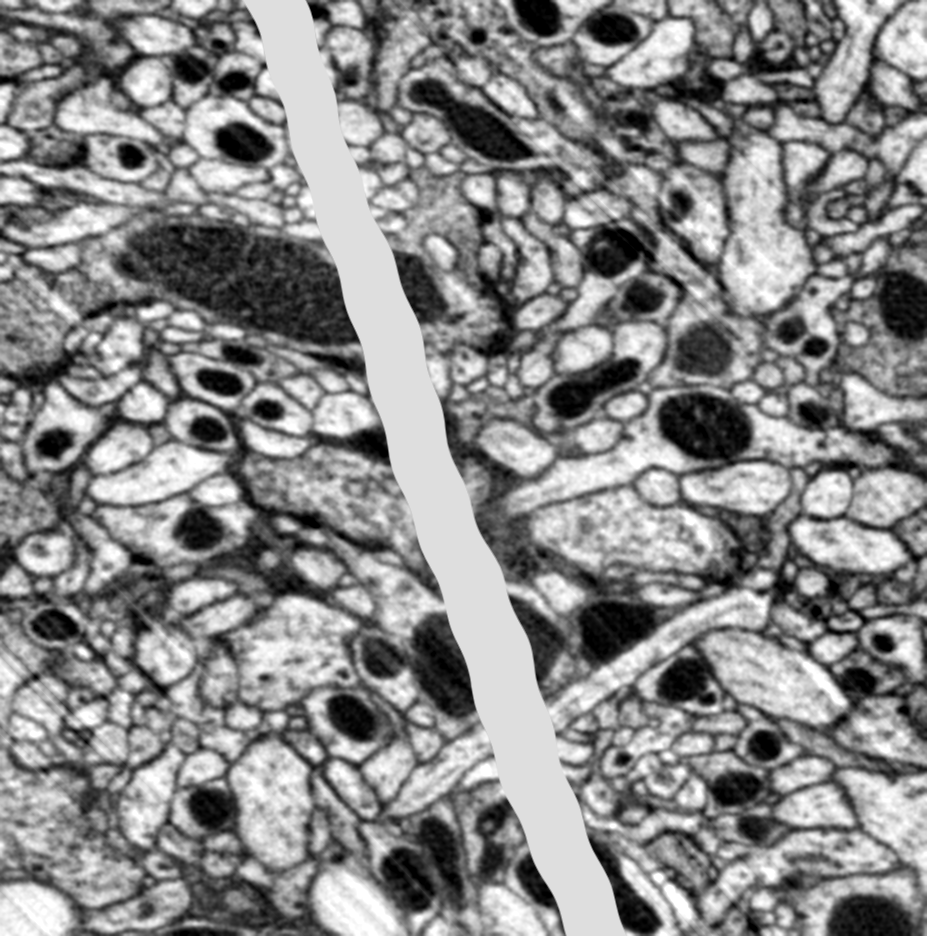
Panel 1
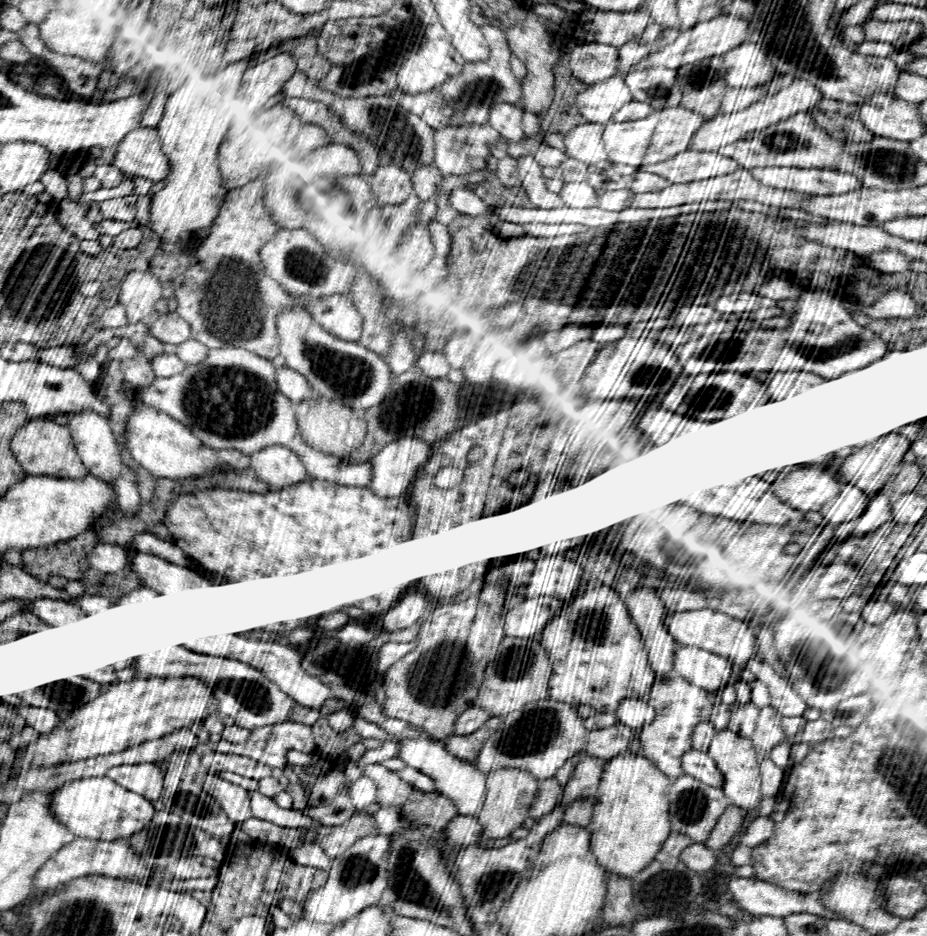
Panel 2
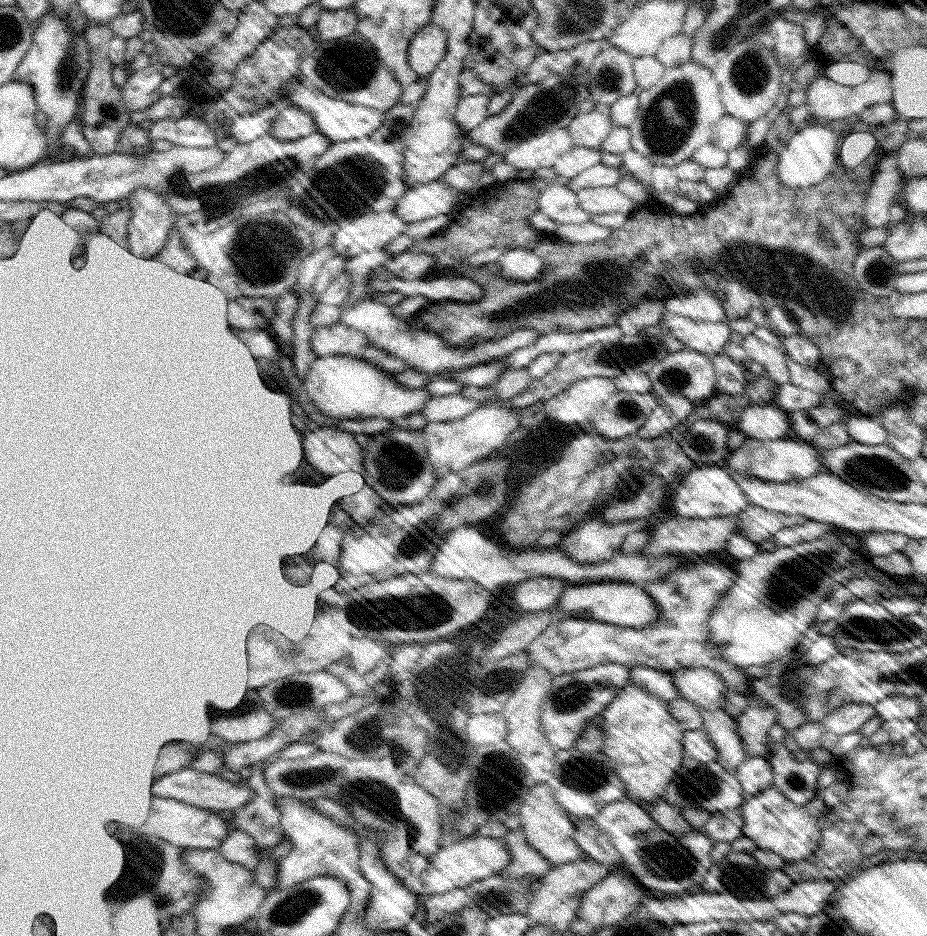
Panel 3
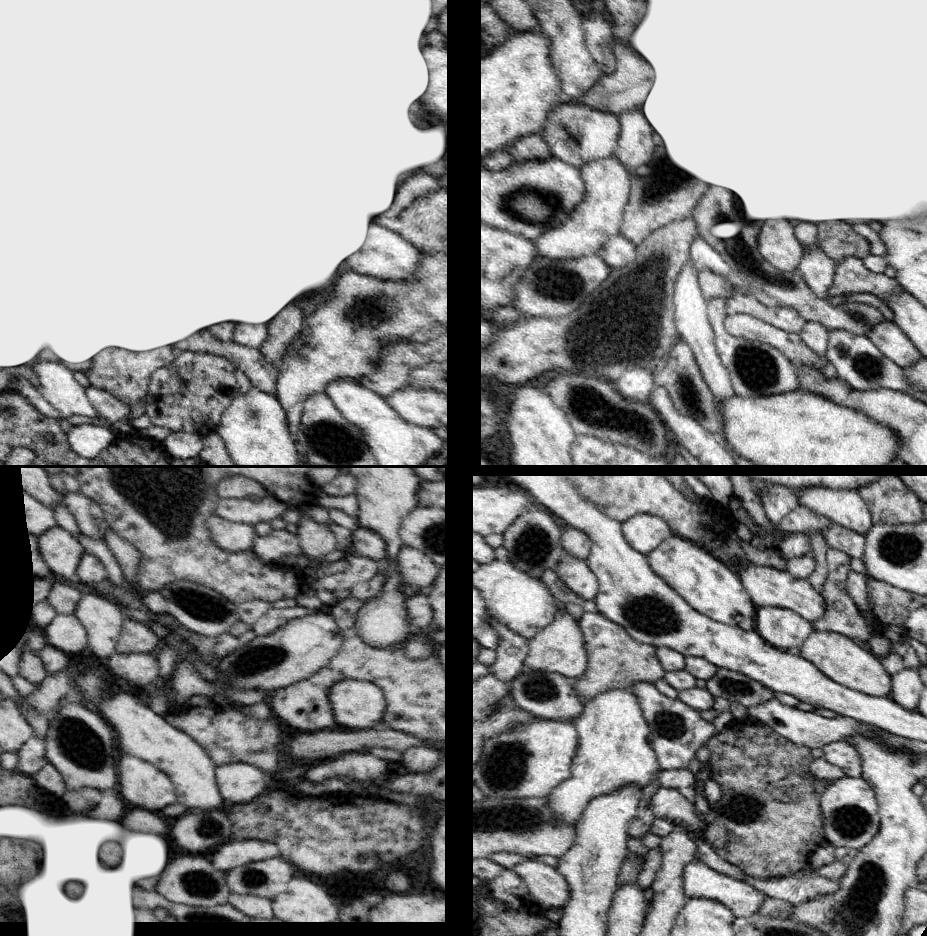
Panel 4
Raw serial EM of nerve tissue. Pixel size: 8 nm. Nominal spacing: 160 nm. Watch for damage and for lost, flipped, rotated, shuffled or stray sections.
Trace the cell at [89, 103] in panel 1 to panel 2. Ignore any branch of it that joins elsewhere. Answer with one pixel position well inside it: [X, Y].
[725, 129]

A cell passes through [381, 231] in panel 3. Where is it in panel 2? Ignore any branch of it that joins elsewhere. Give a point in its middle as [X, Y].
[329, 160]

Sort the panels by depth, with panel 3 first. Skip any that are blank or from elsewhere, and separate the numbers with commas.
3, 4, 1, 2

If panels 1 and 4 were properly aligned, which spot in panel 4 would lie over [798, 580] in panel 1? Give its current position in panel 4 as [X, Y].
[800, 554]

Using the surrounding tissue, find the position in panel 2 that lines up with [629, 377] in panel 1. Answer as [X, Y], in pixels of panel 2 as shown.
[299, 353]

